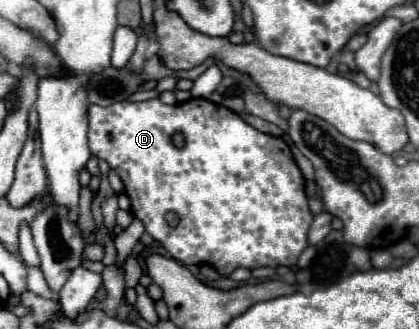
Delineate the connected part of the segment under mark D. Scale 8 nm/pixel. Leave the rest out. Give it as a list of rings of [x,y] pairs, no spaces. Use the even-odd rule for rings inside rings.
[[[152,98],[152,100],[146,100],[146,102],[116,102],[108,108],[102,108],[102,106],[90,106],[88,108],[88,118],[90,118],[90,130],[88,130],[88,140],[90,140],[90,150],[94,156],[106,160],[110,164],[110,168],[120,176],[120,180],[124,182],[124,190],[126,194],[130,196],[130,202],[132,202],[132,208],[130,212],[140,218],[146,226],[146,232],[158,240],[174,260],[182,262],[182,264],[210,264],[214,266],[220,274],[228,276],[234,268],[242,266],[242,268],[258,268],[258,266],[296,266],[296,260],[300,256],[300,252],[308,246],[308,240],[306,240],[306,234],[308,234],[308,226],[312,222],[312,214],[308,210],[308,198],[306,198],[306,192],[304,192],[304,176],[302,172],[298,170],[294,158],[292,158],[292,152],[288,148],[288,144],[282,140],[282,138],[274,138],[274,136],[268,136],[268,134],[262,134],[258,132],[256,128],[252,128],[250,124],[246,124],[238,114],[234,114],[232,110],[220,106],[220,104],[214,104],[210,100],[204,100],[204,98],[192,98],[188,102],[182,102],[182,104],[174,104],[174,106],[166,106],[162,104],[158,98]],[[174,132],[180,132],[184,134],[184,148],[176,148],[172,144],[172,134]],[[166,212],[176,212],[180,222],[178,226],[168,226],[168,222],[164,220],[164,214]]]

